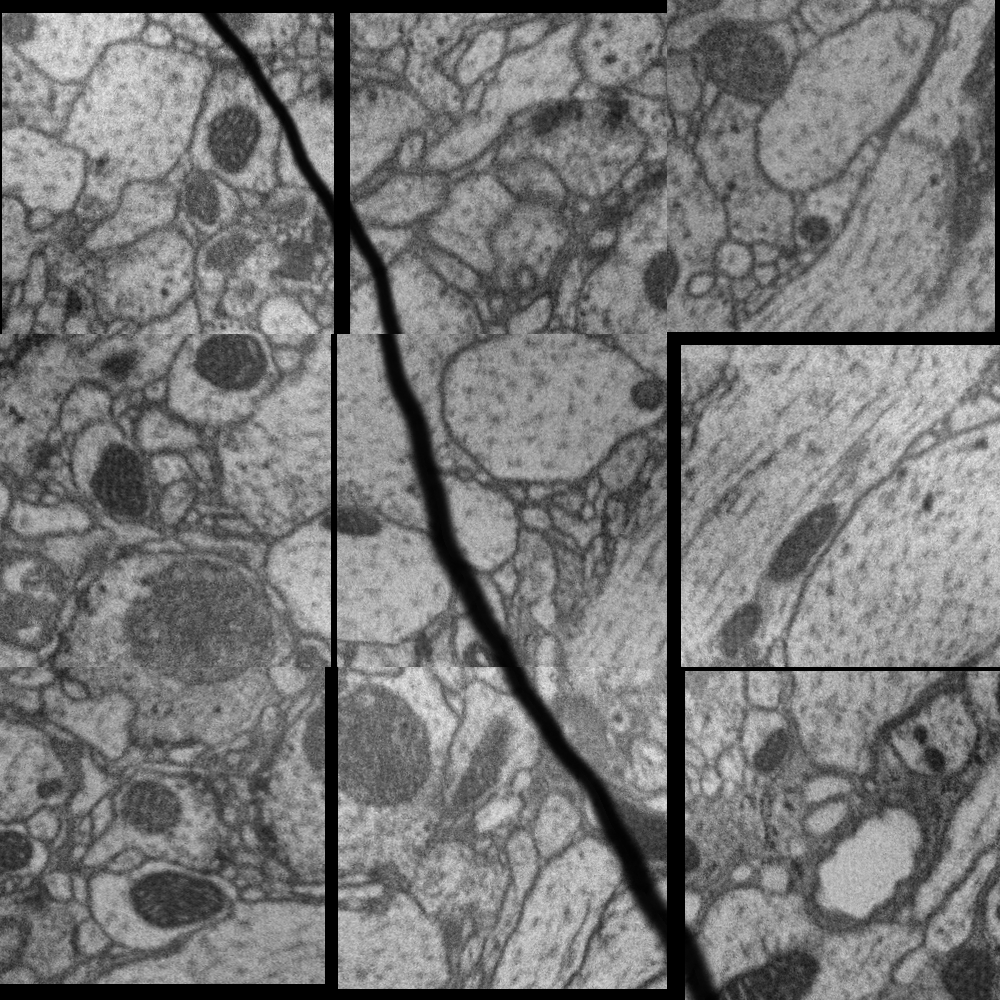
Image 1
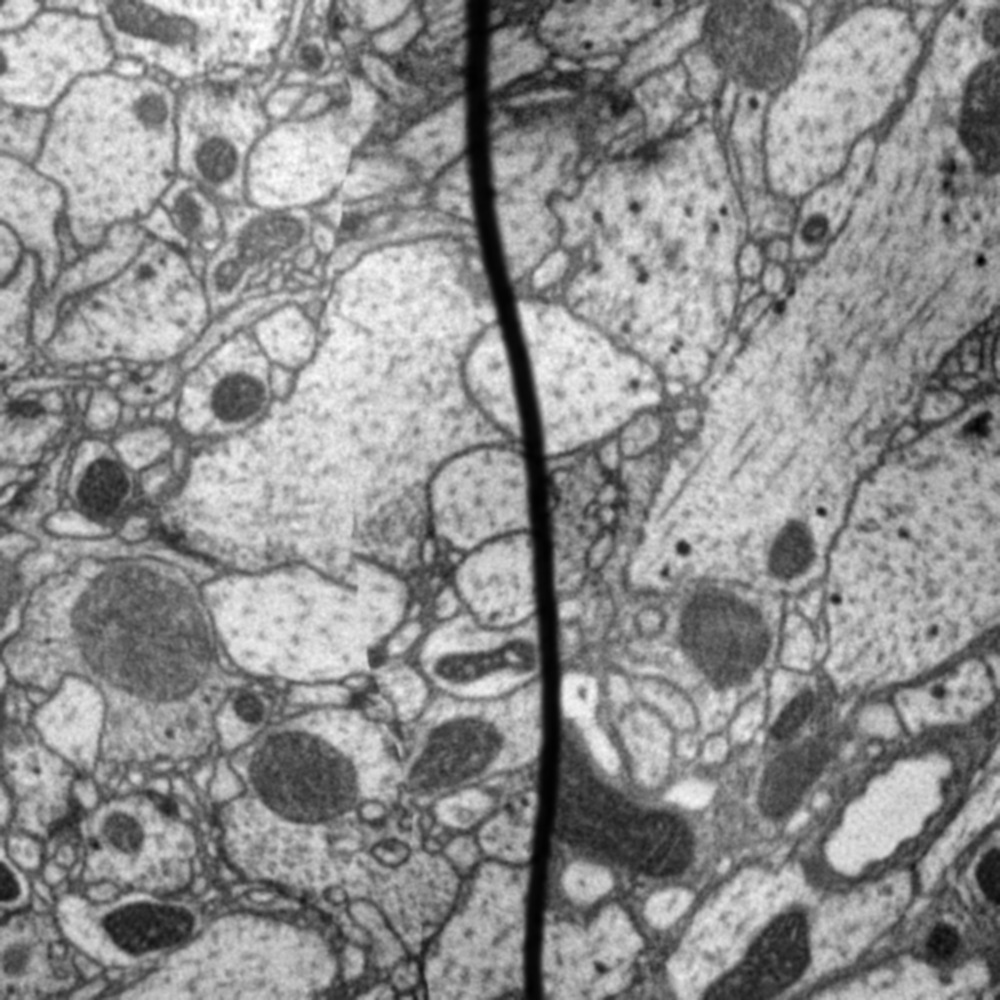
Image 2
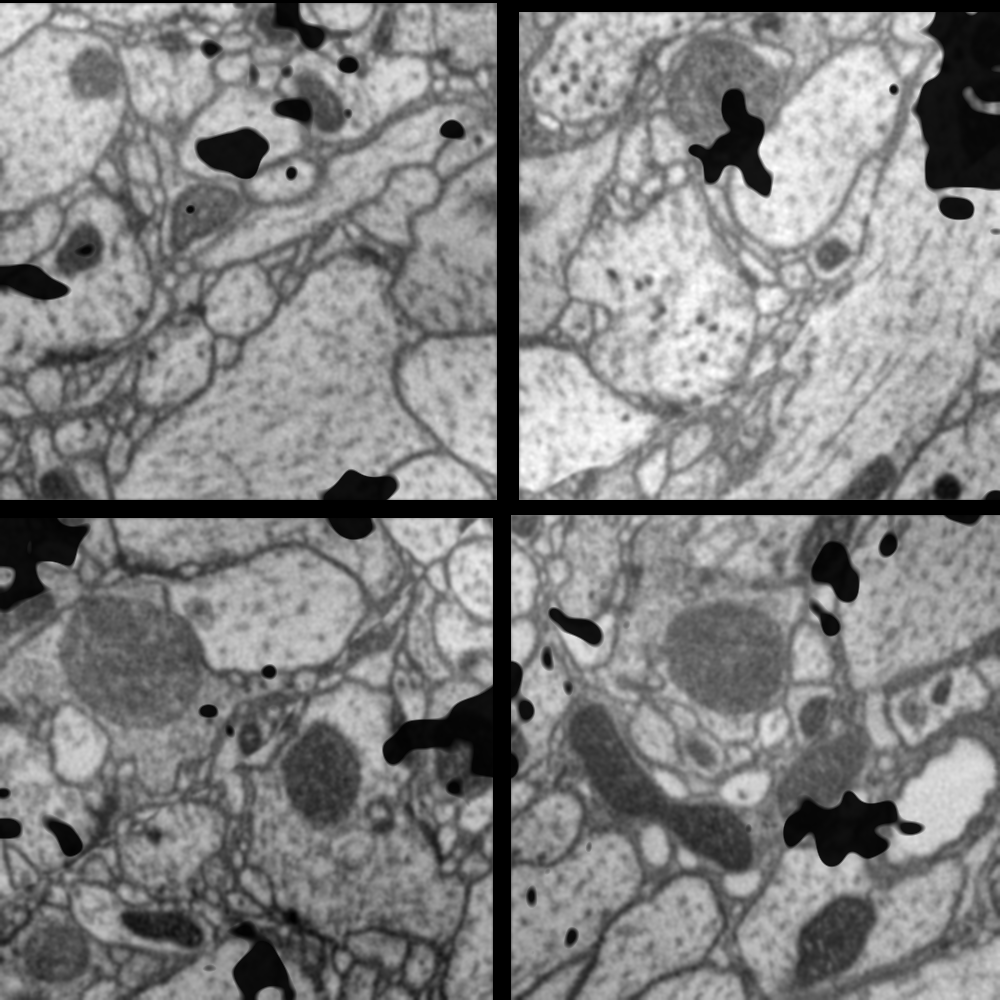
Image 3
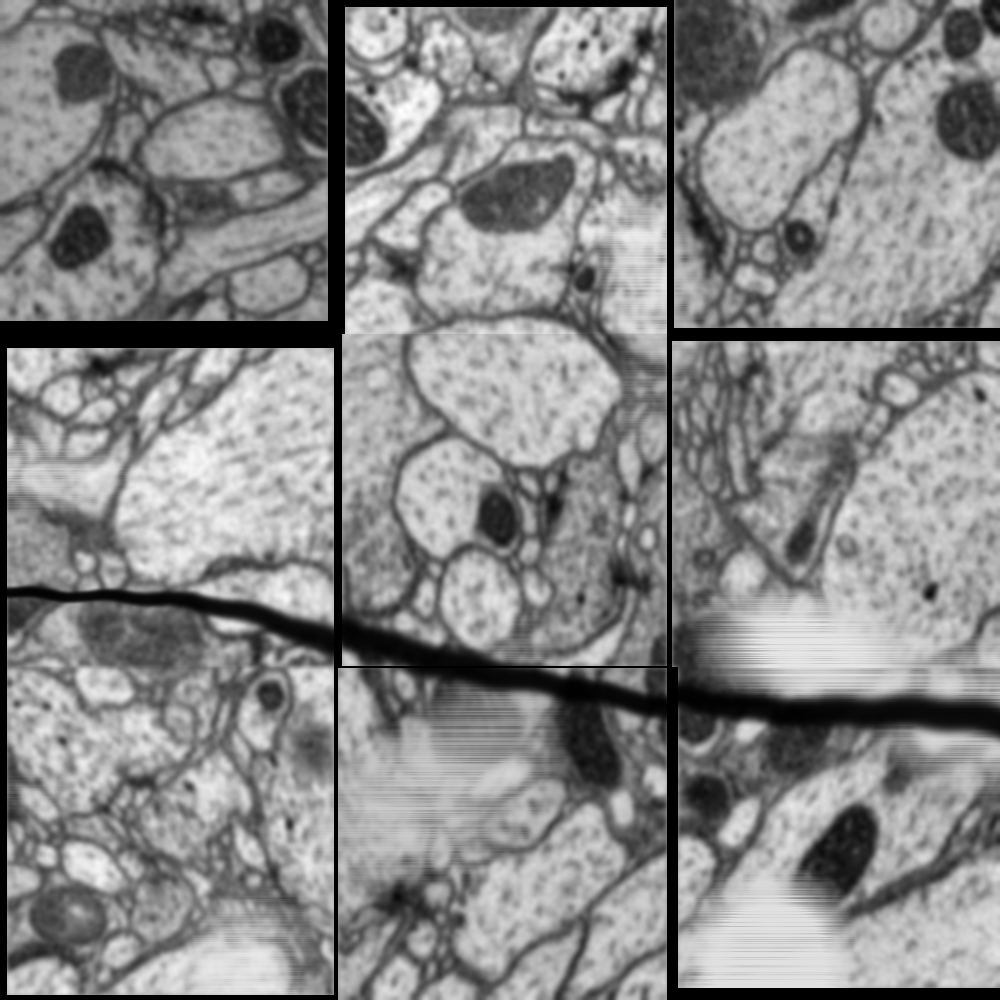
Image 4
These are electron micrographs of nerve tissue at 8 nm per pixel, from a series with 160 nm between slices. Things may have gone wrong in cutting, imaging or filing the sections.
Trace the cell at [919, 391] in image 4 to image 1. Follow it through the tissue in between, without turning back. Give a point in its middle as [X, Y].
[972, 412]

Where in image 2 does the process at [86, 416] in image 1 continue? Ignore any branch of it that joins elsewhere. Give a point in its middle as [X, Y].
[102, 414]

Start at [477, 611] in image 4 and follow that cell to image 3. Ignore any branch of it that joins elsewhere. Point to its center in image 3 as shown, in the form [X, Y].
[488, 582]

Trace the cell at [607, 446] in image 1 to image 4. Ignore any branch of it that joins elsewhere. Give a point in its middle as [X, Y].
[526, 384]

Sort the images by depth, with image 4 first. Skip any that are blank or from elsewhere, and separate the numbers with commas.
4, 3, 2, 1

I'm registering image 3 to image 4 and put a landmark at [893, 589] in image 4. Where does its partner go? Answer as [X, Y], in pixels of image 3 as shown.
[921, 574]

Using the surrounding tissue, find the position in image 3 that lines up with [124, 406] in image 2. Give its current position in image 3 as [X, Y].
[73, 406]

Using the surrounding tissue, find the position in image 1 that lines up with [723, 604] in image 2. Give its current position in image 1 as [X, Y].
[694, 654]

